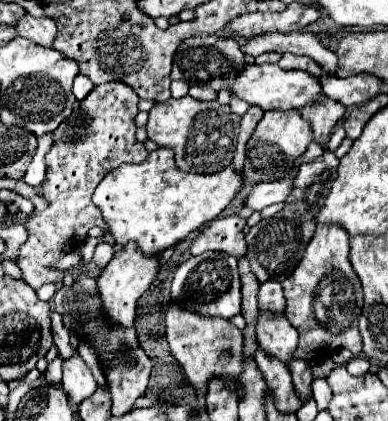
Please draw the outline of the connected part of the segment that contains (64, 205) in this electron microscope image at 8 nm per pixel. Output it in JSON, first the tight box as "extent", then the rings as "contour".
{"extent":[17,80,149,290],"contour":[[[117,80],[99,84],[53,132],[53,146],[45,154],[47,172],[41,184],[41,196],[49,202],[49,206],[43,212],[33,210],[27,216],[25,230],[29,232],[29,238],[21,244],[17,256],[23,280],[33,290],[47,282],[61,284],[63,272],[55,268],[55,262],[73,248],[79,248],[89,228],[105,228],[99,208],[91,202],[93,190],[103,176],[121,164],[141,164],[149,156],[147,148],[135,140],[137,104],[139,96],[131,86]]]}

